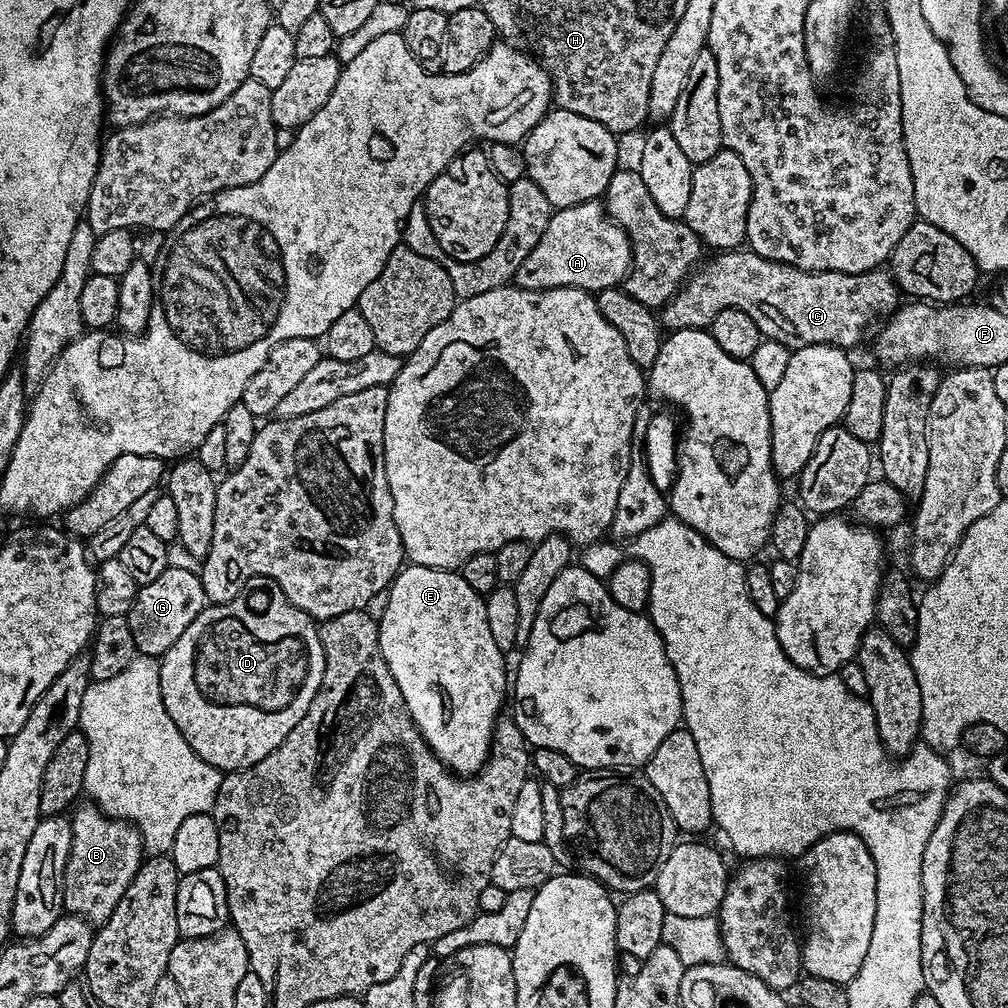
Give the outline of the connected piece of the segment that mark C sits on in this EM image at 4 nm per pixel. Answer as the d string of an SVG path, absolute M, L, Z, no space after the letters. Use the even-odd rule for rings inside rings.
M724 250L713 256L716 256L713 260L705 259L684 281L676 295L659 309L658 319L665 329L674 332L704 330L712 325L718 314L722 314L722 310L737 308L746 310L746 314L758 322L761 337L782 342L793 350L815 344L833 344L835 348L852 350L863 338L864 331L876 319L879 321L891 316L902 300L891 271L883 267L872 268L862 274L803 272L801 268L762 258L751 250Z

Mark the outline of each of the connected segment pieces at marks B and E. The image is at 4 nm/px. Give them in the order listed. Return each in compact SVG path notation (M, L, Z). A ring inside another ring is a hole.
M95 806L87 807L77 807L70 816L72 845L64 871L64 912L99 926L114 914L114 906L143 864L143 840L131 824L113 820Z
M413 563L401 567L387 593L388 605L378 617L382 658L386 658L386 666L390 666L390 674L394 674L394 682L402 690L410 718L414 718L432 753L457 776L467 778L488 761L496 721L502 716L500 707L504 695L510 692L510 668L508 672L504 665L506 654L490 635L484 596L472 589L459 571Z

